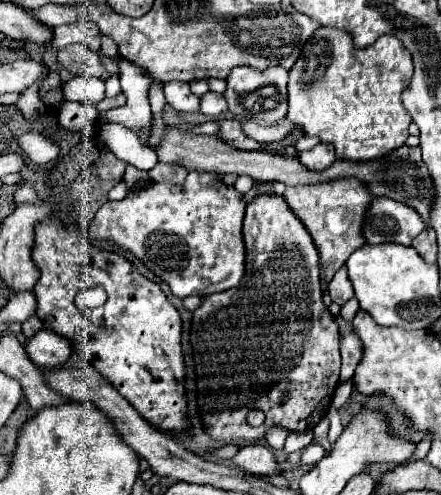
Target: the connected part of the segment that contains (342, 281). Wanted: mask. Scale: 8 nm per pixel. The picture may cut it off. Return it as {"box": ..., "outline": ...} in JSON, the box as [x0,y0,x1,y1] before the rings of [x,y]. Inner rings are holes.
{"box":[329,266,353,304],"outline":[[[341,266],[341,270],[337,270],[337,274],[333,276],[333,280],[329,284],[329,296],[337,304],[343,304],[353,296],[353,286],[349,284],[349,276],[347,276],[345,266]]]}

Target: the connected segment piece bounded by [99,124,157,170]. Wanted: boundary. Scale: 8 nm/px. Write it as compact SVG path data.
M101 124L99 130L101 130L101 136L103 136L107 148L109 148L119 160L123 160L123 162L127 162L127 164L133 164L133 166L139 168L139 170L151 170L151 168L157 164L157 154L151 152L151 148L148 147L147 144L142 144L131 130L121 126L121 124Z

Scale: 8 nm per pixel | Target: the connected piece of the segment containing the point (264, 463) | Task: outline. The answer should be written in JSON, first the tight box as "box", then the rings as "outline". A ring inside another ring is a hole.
{"box":[231,444,279,476],"outline":[[[259,444],[243,446],[231,460],[239,468],[243,468],[247,472],[253,472],[253,474],[261,474],[261,476],[279,474],[277,472],[277,462],[275,462],[275,458],[273,458],[273,454],[267,446],[259,446]]]}

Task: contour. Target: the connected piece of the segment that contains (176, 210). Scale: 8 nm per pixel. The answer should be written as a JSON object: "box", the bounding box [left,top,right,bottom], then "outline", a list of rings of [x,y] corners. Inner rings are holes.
{"box":[89,172,245,300],"outline":[[[189,172],[181,186],[173,182],[151,184],[143,190],[129,192],[119,202],[105,202],[99,208],[93,224],[89,226],[89,232],[95,238],[113,240],[121,248],[139,256],[143,264],[153,270],[161,280],[165,280],[171,292],[183,300],[187,296],[223,292],[241,282],[245,274],[245,244],[241,238],[243,214],[245,202],[233,186],[217,182],[217,178],[209,172]]]}

